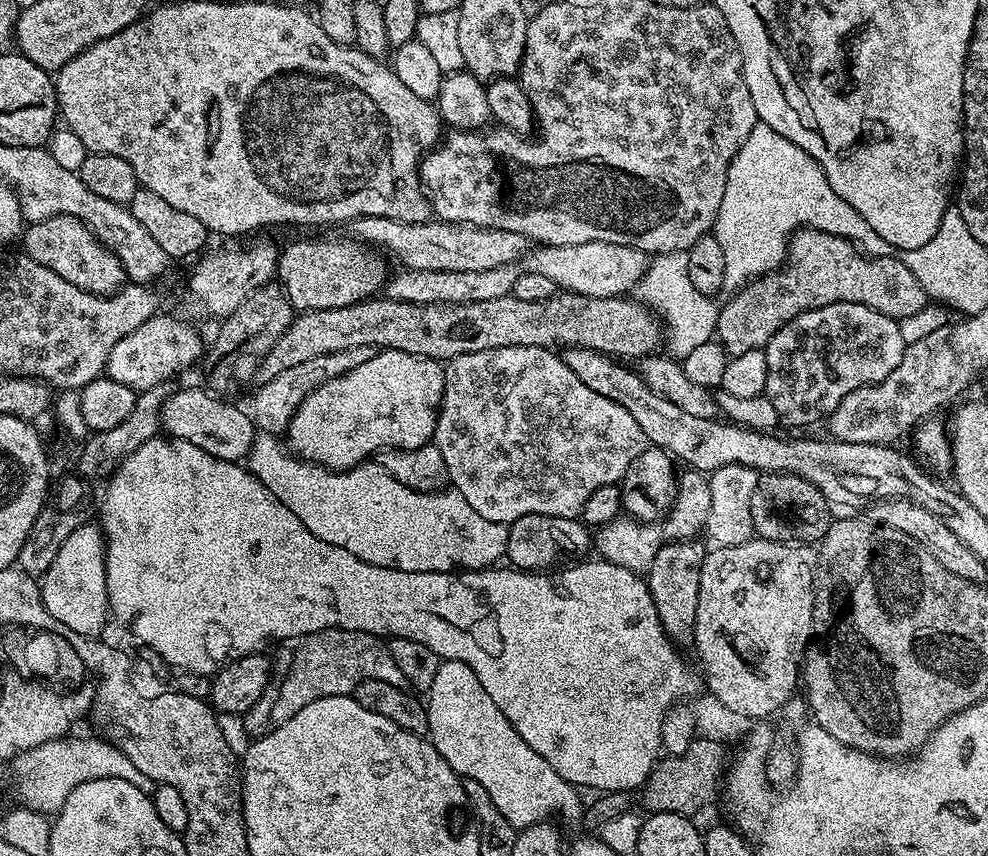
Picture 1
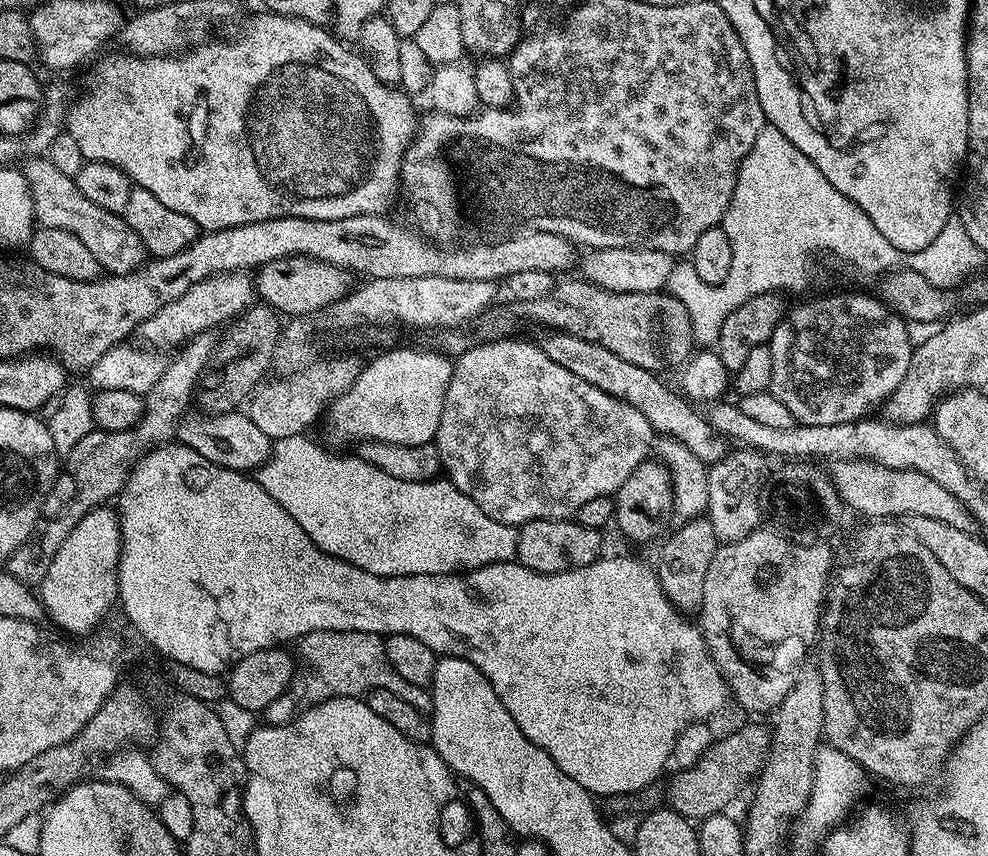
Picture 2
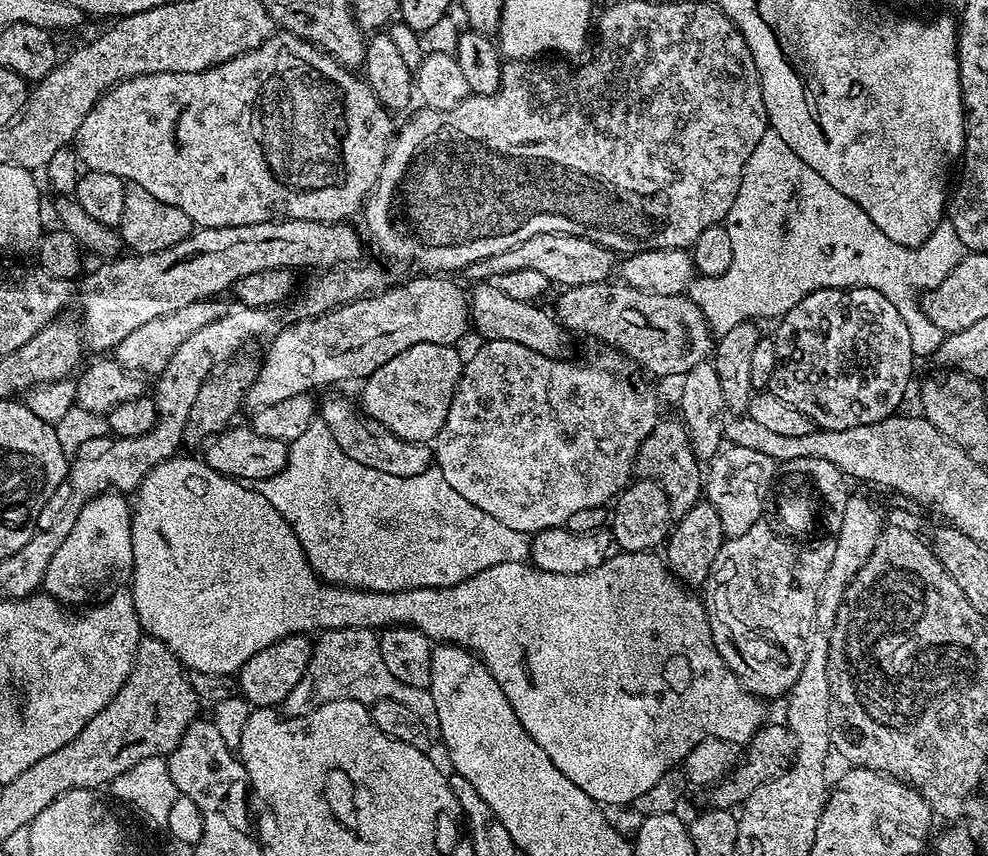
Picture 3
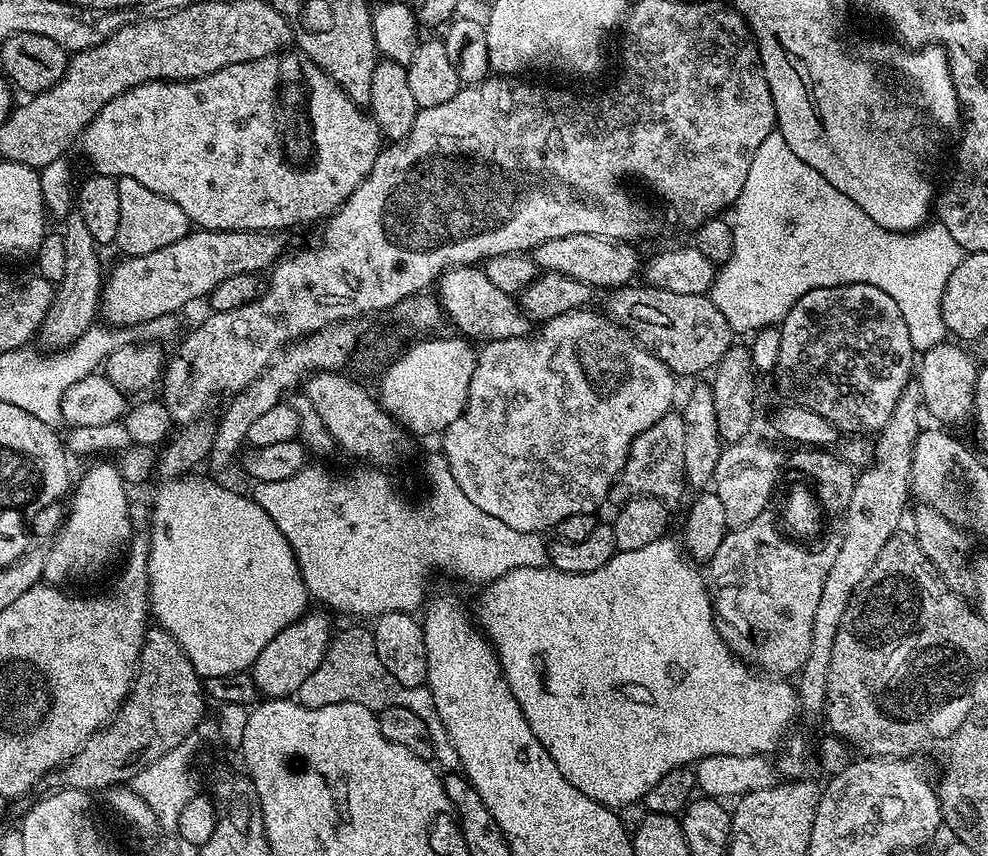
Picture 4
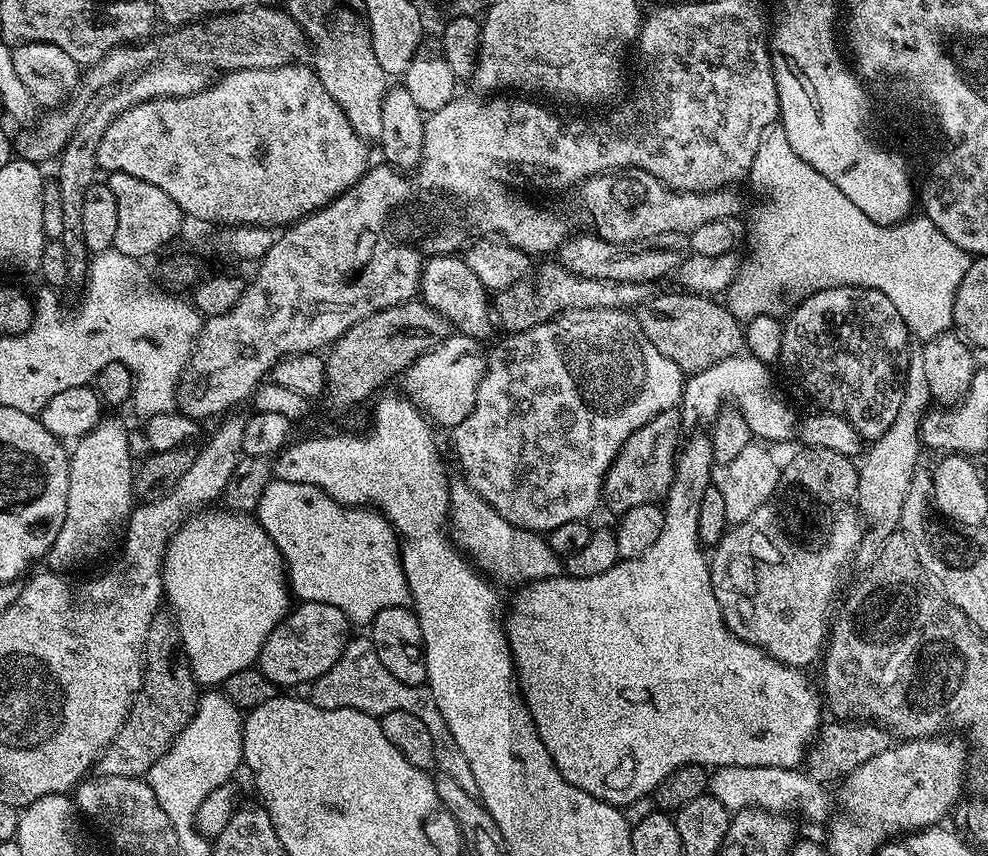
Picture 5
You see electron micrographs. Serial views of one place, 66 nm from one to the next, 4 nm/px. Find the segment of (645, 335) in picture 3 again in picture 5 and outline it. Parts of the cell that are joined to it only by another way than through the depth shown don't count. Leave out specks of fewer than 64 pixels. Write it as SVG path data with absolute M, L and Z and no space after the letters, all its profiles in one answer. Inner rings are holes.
M683 290L675 291L668 292L665 296L653 295L647 304L641 304L634 312L636 321L642 326L646 338L650 338L650 342L654 342L654 346L658 346L662 355L670 358L670 362L674 362L674 366L678 366L685 374L701 372L726 358L741 355L745 351L745 325L737 320L732 311L719 299L694 296L691 292Z

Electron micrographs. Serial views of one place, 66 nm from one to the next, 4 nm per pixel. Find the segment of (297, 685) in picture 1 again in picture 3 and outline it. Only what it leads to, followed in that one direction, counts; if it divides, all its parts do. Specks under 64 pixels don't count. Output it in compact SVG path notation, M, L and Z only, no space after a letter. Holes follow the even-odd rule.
M329 628L321 631L312 645L312 657L306 666L306 674L302 674L302 682L290 690L283 702L282 712L287 717L305 716L318 710L318 706L326 706L326 702L339 700L353 700L369 706L379 700L402 702L402 706L410 706L410 710L422 718L422 726L426 726L429 737L440 735L438 710L431 691L406 686L398 682L394 674L390 674L386 662L382 662L379 635L371 628Z

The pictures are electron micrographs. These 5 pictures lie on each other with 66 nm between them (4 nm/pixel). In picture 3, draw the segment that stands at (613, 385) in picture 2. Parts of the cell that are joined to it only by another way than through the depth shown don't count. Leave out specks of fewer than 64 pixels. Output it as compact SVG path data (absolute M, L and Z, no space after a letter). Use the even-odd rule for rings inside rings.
M480 282L473 288L476 289L468 296L470 324L473 329L477 328L484 335L485 341L518 342L518 346L526 346L555 360L566 360L573 355L573 337L549 309L547 312L546 309L539 308L541 305L536 302L517 302L515 298L502 294L502 290L498 290L494 282Z

